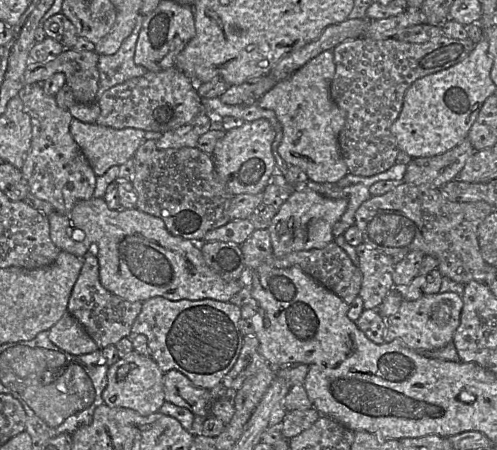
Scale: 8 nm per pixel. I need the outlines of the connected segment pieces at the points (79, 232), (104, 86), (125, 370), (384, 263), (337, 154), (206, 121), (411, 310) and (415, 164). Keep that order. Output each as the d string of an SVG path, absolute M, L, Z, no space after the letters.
M92 197L77 202L66 214L54 211L48 216L50 237L52 242L61 250L84 258L87 252L94 254L99 262L99 278L102 286L111 293L130 302L144 302L153 297L164 297L178 301L182 299L201 300L214 299L230 302L231 298L244 286L238 280L225 280L205 262L200 242L172 235L164 221L154 215L145 213L137 208L112 210L104 198Z
M139 13L133 31L123 41L115 54L99 56L99 89L96 95L96 103L110 88L132 78L143 76L149 71L147 68L136 65L134 62L136 42L144 22L144 17L142 13Z
M133 350L108 367L107 386L102 392L102 400L109 407L129 408L142 416L159 412L165 402L163 375L151 357L144 357Z
M365 243L355 247L362 273L361 296L364 309L377 310L394 288L394 260L391 256Z
M326 50L312 58L290 77L279 81L257 102L260 107L273 110L282 125L283 138L278 147L281 158L288 165L300 167L309 180L316 183L337 182L349 173L339 148L339 134L345 125L347 114L330 95L335 69L333 50Z
M206 111L201 112L191 122L169 130L156 140L159 149L197 147L199 138L211 129L211 118Z
M439 292L414 301L403 300L399 310L385 319L384 341L401 341L408 348L423 352L437 350L453 342L453 336L460 324L463 299L455 292Z
M468 136L451 150L431 157L416 157L407 165L403 182L441 188L457 179L467 160L476 152Z

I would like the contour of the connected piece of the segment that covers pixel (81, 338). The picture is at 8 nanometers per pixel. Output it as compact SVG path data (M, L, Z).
M68 312L49 329L49 340L72 355L94 352L98 346L79 322Z

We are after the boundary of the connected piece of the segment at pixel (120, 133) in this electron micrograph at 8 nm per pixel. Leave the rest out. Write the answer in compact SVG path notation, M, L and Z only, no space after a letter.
M75 118L71 122L70 133L96 176L102 176L110 167L133 159L139 146L146 141L146 131L141 129L114 129Z

